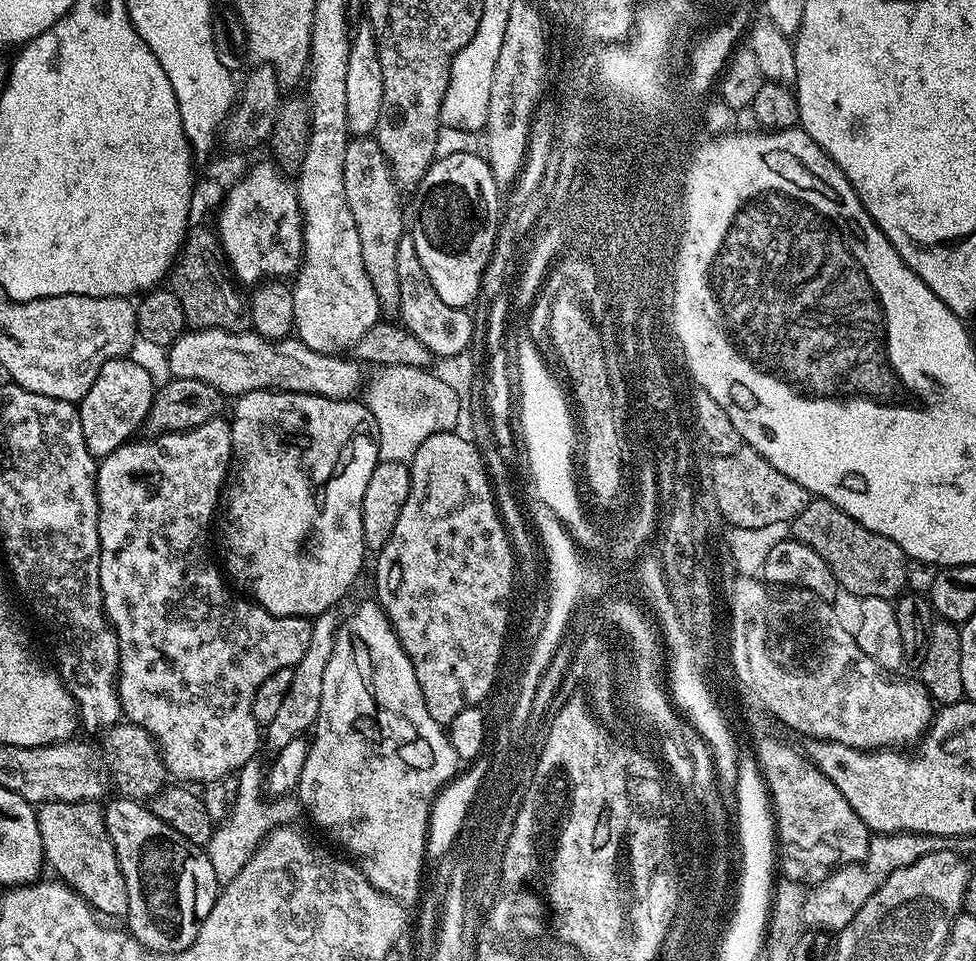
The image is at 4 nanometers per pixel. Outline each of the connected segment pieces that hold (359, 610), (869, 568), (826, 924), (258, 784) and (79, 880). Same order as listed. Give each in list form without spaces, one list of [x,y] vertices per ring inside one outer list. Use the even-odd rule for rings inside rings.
[[[369,602],[369,604],[360,604],[352,613],[347,617],[346,615],[341,619],[340,628],[336,632],[336,637],[334,638],[334,650],[330,654],[330,662],[326,662],[326,674],[322,674],[322,702],[320,703],[320,709],[318,710],[318,718],[314,725],[314,733],[316,732],[316,737],[311,737],[310,747],[308,749],[308,757],[306,758],[306,766],[302,766],[302,778],[300,779],[300,786],[298,789],[298,797],[300,796],[300,804],[305,808],[306,811],[312,815],[312,820],[320,828],[325,828],[342,847],[345,848],[347,855],[354,858],[355,863],[358,865],[359,870],[362,874],[366,874],[366,878],[372,883],[376,889],[382,894],[386,894],[390,898],[394,898],[402,905],[412,906],[417,903],[420,899],[420,883],[421,876],[424,873],[424,852],[425,844],[428,840],[428,828],[429,828],[429,811],[433,805],[434,797],[441,791],[446,784],[449,783],[457,775],[458,761],[456,759],[456,751],[454,746],[450,741],[448,741],[448,733],[445,729],[436,721],[434,718],[430,718],[430,710],[426,710],[426,702],[422,698],[422,690],[418,686],[418,678],[414,674],[414,666],[410,662],[410,658],[402,650],[400,645],[400,640],[396,637],[396,631],[392,628],[392,623],[386,618],[384,611],[380,609],[379,604],[375,602]]]
[[[823,498],[809,499],[806,510],[798,514],[796,519],[791,521],[791,535],[795,539],[812,547],[829,564],[833,571],[834,578],[837,579],[839,587],[845,592],[853,592],[856,598],[873,596],[874,598],[886,598],[895,601],[896,595],[908,584],[908,564],[910,557],[890,538],[862,526],[850,514],[843,512],[838,506],[834,506],[830,501]]]
[[[917,832],[877,833],[868,841],[867,856],[858,863],[841,865],[827,873],[807,894],[803,920],[805,927],[820,930],[845,931],[862,904],[870,894],[877,891],[880,884],[895,869],[912,865],[918,858],[928,853],[940,852],[945,849],[945,841],[941,836],[920,835]]]
[[[259,759],[247,760],[237,775],[238,792],[237,800],[228,812],[226,822],[215,825],[212,837],[208,840],[206,851],[210,858],[210,866],[214,866],[217,880],[227,882],[233,880],[238,870],[252,857],[260,841],[273,832],[276,828],[283,828],[293,823],[288,812],[263,812],[260,809],[260,796],[262,797],[262,764]]]
[[[94,800],[54,801],[39,805],[36,817],[38,818],[38,830],[42,834],[42,846],[44,847],[44,859],[47,867],[53,868],[57,872],[53,873],[69,888],[72,888],[88,904],[89,908],[95,910],[101,917],[127,917],[128,891],[126,890],[126,882],[120,873],[116,851],[104,825],[104,808]]]

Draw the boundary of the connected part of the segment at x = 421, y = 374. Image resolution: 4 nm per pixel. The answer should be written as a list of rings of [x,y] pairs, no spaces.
[[[386,366],[373,372],[376,373],[367,381],[362,400],[368,405],[376,432],[382,437],[378,444],[380,460],[411,461],[412,455],[418,446],[422,446],[422,442],[426,442],[426,438],[439,432],[451,432],[457,427],[460,412],[462,416],[462,396],[442,377],[435,376],[432,370],[414,366]]]

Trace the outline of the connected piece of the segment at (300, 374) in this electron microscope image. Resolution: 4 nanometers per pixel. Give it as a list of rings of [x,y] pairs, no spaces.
[[[188,330],[173,344],[168,345],[166,355],[169,377],[198,378],[198,382],[214,386],[214,390],[218,390],[226,398],[239,398],[251,392],[275,390],[301,392],[331,400],[350,400],[361,391],[366,380],[366,376],[360,373],[361,365],[355,359],[346,360],[348,358],[342,354],[310,350],[310,346],[295,338],[268,340],[251,330]]]

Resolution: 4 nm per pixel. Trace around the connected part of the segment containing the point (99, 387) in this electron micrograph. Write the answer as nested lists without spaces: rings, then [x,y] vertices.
[[[121,358],[106,362],[106,366],[98,370],[98,378],[94,378],[94,386],[90,386],[88,393],[78,401],[82,438],[94,457],[109,456],[114,450],[129,443],[147,421],[154,383],[151,374],[132,359]]]

